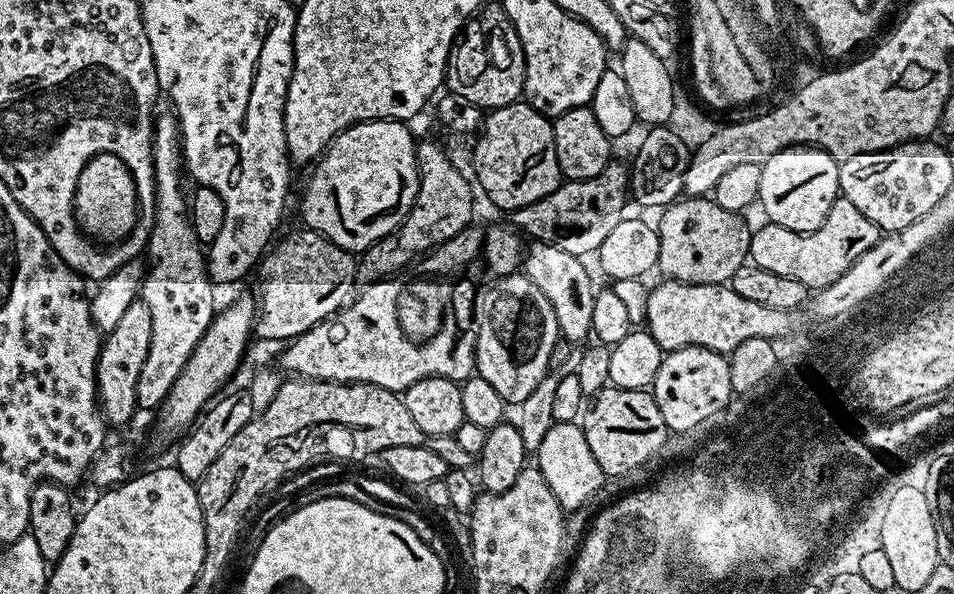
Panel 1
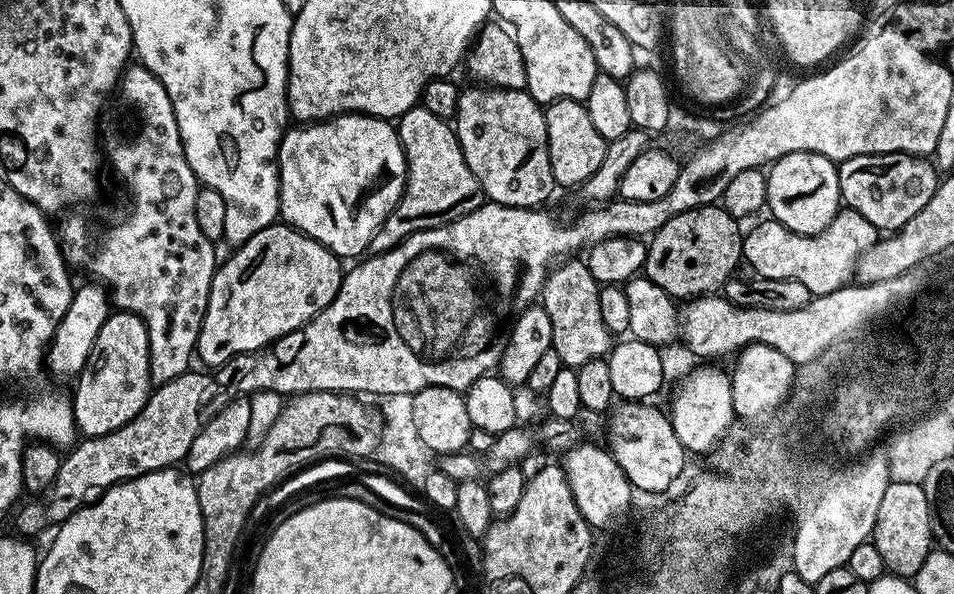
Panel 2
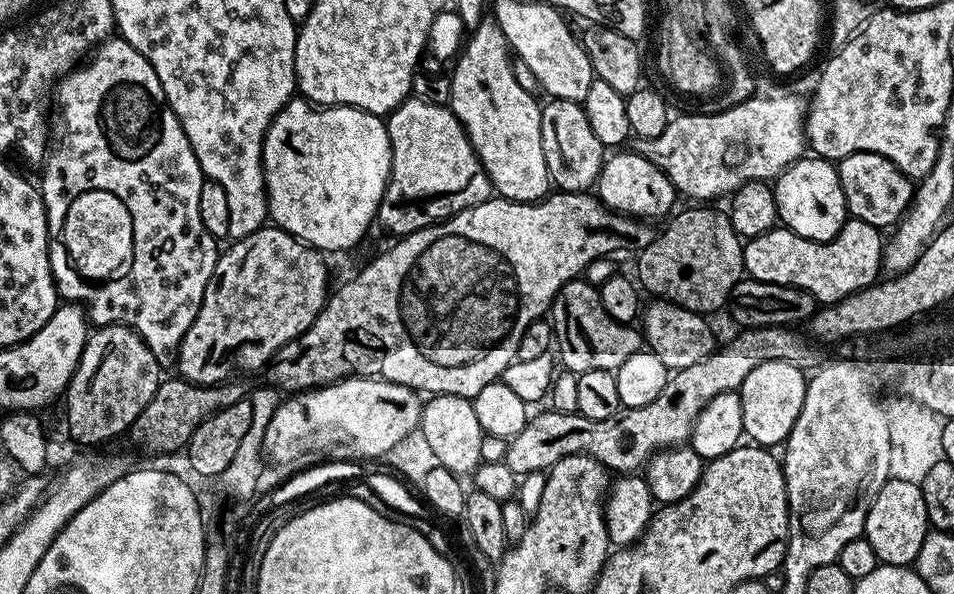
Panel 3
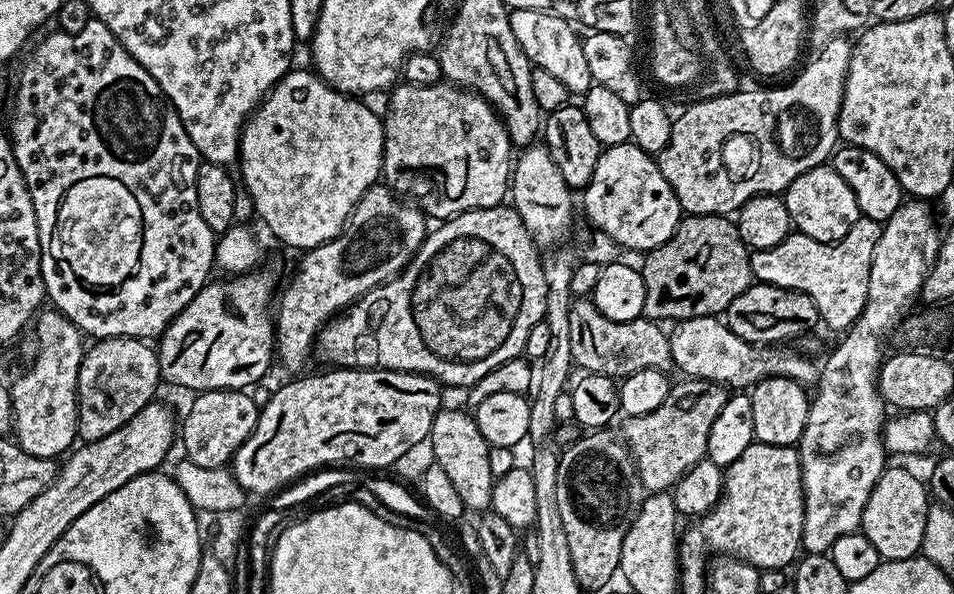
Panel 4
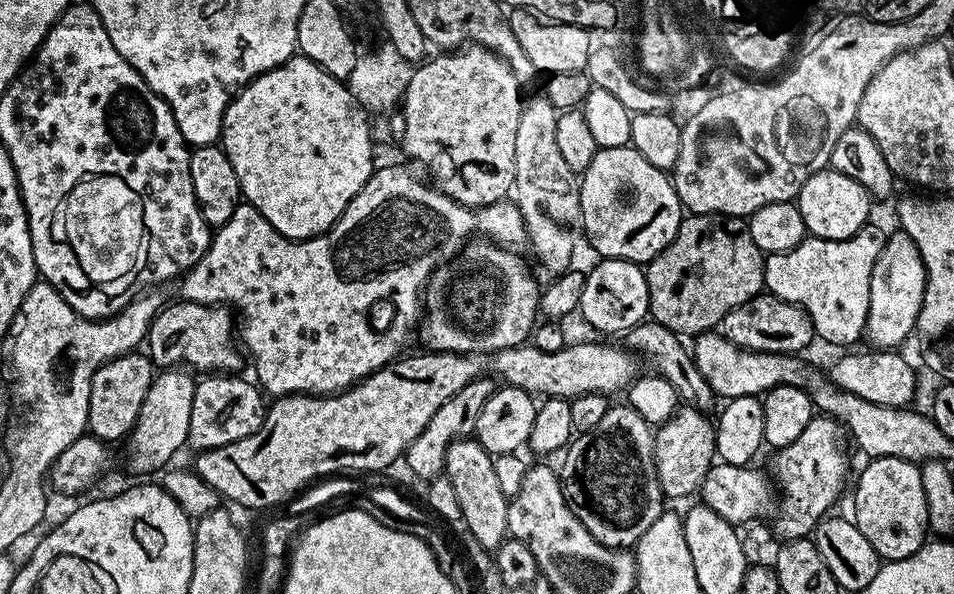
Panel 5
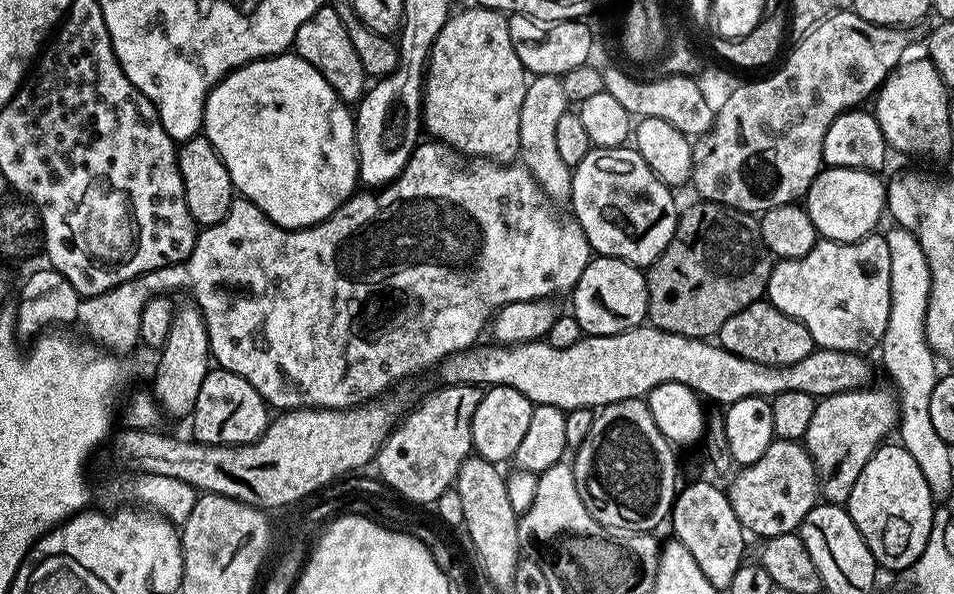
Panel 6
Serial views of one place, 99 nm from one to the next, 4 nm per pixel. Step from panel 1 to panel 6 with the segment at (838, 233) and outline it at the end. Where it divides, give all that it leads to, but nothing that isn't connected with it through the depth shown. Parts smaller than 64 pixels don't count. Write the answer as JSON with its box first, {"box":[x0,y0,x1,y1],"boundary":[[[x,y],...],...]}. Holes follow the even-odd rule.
{"box":[766,234,890,353],"boundary":[[[873,234],[864,236],[860,240],[855,240],[847,244],[846,242],[838,242],[837,240],[817,239],[816,245],[810,250],[810,254],[806,254],[797,260],[777,259],[772,265],[772,273],[768,279],[768,290],[766,299],[768,303],[773,304],[778,310],[782,310],[782,314],[786,314],[790,318],[794,318],[798,322],[802,322],[806,326],[806,330],[810,330],[810,338],[816,348],[829,348],[830,350],[842,350],[843,352],[867,353],[867,348],[875,349],[881,338],[884,337],[884,331],[888,325],[890,318],[890,246],[887,239],[883,235]]]}

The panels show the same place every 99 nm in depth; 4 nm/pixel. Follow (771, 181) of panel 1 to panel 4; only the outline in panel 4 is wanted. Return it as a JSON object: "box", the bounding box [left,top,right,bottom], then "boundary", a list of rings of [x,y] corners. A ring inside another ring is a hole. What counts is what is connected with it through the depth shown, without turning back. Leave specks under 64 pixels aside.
{"box":[782,166,862,244],"boundary":[[[821,166],[806,170],[794,182],[790,182],[788,191],[782,196],[786,210],[790,214],[795,231],[806,234],[818,242],[834,244],[840,240],[862,217],[860,207],[854,198],[854,190],[846,186],[846,182],[831,166]]]}

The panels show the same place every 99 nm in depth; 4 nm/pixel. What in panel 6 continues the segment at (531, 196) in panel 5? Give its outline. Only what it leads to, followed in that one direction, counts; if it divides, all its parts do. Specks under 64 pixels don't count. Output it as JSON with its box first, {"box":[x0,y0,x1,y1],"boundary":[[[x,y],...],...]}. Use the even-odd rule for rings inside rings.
{"box":[519,75,572,203],"boundary":[[[542,75],[533,77],[522,100],[521,117],[519,118],[519,148],[523,167],[528,169],[539,183],[541,191],[549,201],[567,203],[572,195],[572,173],[559,157],[558,146],[555,145],[555,127],[568,111],[569,102],[562,89],[559,77]]]}

